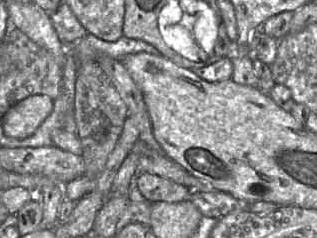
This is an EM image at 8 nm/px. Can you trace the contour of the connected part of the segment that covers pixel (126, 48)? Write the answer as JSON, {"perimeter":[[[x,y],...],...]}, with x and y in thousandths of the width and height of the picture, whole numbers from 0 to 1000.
{"perimeter":[[[271,143],[265,151],[281,185],[303,210],[309,227],[331,227],[350,244],[375,248],[438,218],[461,218],[486,231],[502,231],[502,214],[476,185],[435,168],[410,164],[385,151],[363,176],[341,176],[300,155],[290,143]]]}

